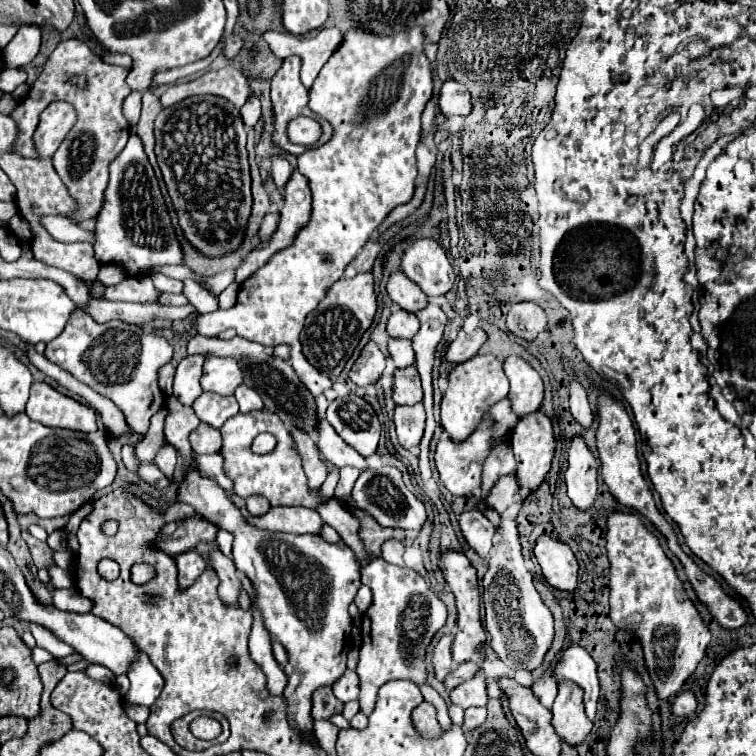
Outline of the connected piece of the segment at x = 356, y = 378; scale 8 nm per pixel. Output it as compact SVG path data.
M370 339L368 345L362 349L360 357L356 359L354 367L350 369L350 379L358 385L358 387L366 387L372 385L380 379L382 371L384 371L384 353L378 349L378 345Z

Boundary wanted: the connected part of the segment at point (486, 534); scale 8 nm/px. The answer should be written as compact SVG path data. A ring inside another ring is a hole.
M464 511L458 519L460 529L468 545L480 555L488 557L492 545L494 545L494 525L480 513L480 511Z

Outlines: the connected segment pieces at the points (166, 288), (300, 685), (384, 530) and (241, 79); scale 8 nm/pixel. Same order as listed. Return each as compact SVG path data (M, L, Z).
M157 273L151 276L154 286L160 292L176 293L180 294L183 292L183 282L164 274Z
M194 465L190 467L188 475L184 477L180 489L178 489L180 501L194 507L196 513L202 517L208 517L210 521L216 521L220 529L228 529L234 533L234 563L242 573L250 579L254 587L254 597L250 599L250 607L260 611L264 627L268 633L280 641L288 653L288 663L284 665L284 673L288 677L288 685L284 689L284 701L286 701L286 717L288 723L296 733L312 733L312 693L322 685L332 685L340 673L346 669L346 651L351 647L348 639L351 637L352 617L348 615L348 605L354 601L356 591L360 589L360 559L356 553L344 543L328 543L318 535L284 535L284 533L268 533L252 529L252 525L246 523L238 507L228 499L228 493L220 489L214 481L204 479L196 473Z
M354 509L352 515L360 521L360 529L358 529L358 537L368 553L370 559L378 559L382 555L382 545L384 541L400 541L404 543L406 539L406 533L404 529L400 527L382 527L382 525L376 525L376 521L372 521L372 515L368 515L366 511L360 511L360 509Z
M224 67L220 71L210 71L210 73L204 73L202 77L194 79L194 81L188 81L188 83L176 83L172 87L168 87L164 91L164 95L160 97L162 105L164 107L170 107L178 101L182 101L184 97L190 97L190 95L220 95L228 101L232 101L238 109L246 103L248 95L252 93L248 83L246 83L246 77L236 69L236 67Z

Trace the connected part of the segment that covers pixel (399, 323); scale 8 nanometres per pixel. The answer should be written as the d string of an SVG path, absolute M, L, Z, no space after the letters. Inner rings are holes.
M396 309L390 319L388 319L388 335L390 337L402 337L402 339L412 339L418 331L418 317L410 311Z

